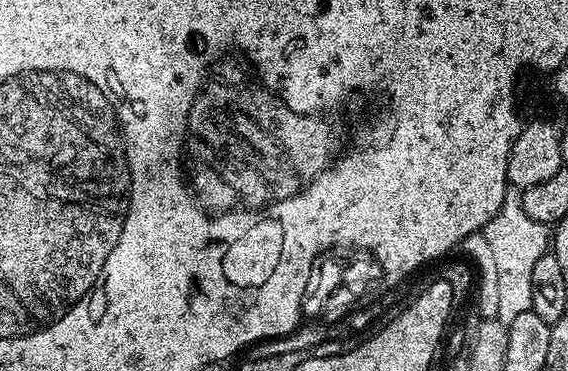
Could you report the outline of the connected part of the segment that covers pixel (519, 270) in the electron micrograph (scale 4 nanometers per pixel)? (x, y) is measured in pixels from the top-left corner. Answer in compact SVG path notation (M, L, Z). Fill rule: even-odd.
M509 186L506 199L494 219L484 226L484 238L494 254L498 276L498 315L496 319L504 325L514 322L515 317L532 309L531 276L538 259L548 251L550 245L549 228L537 223L521 207L523 190Z

